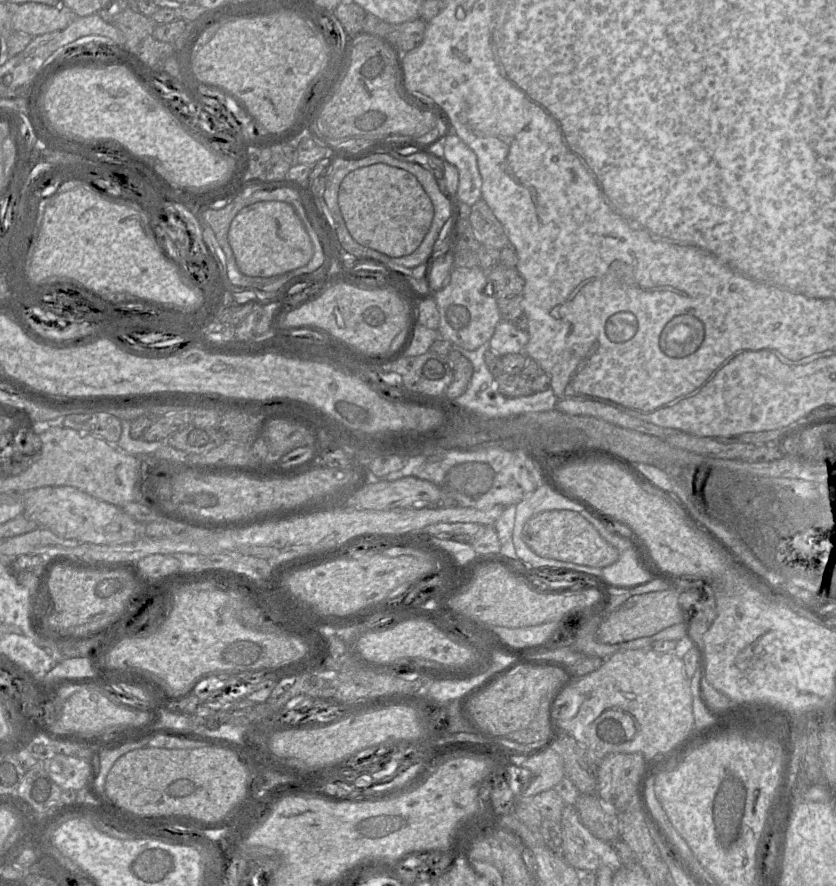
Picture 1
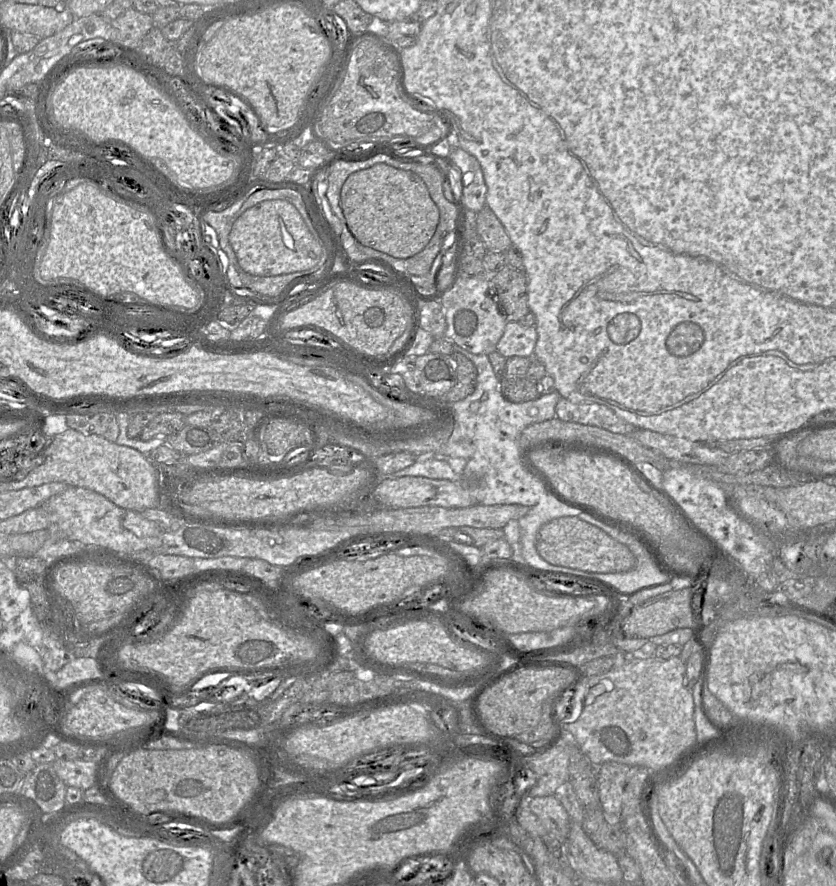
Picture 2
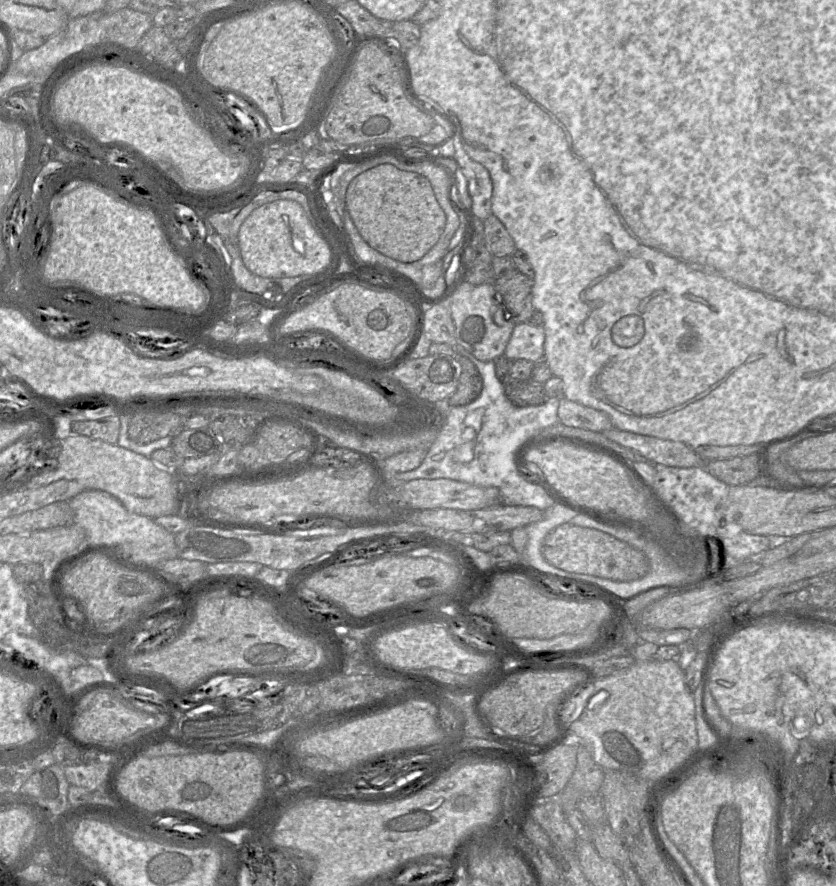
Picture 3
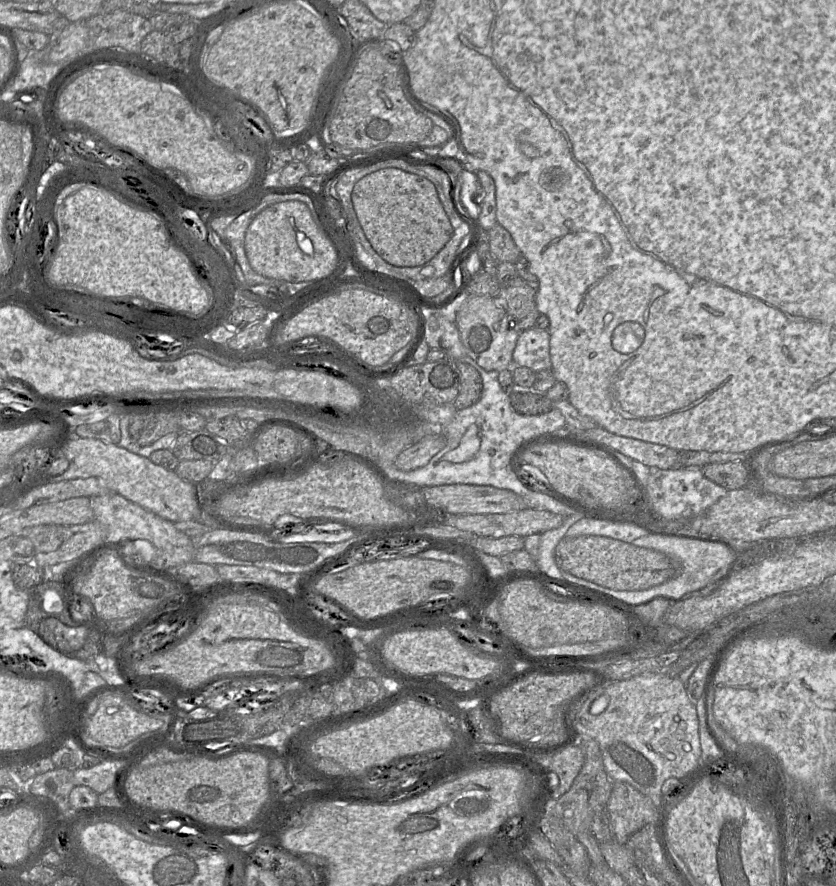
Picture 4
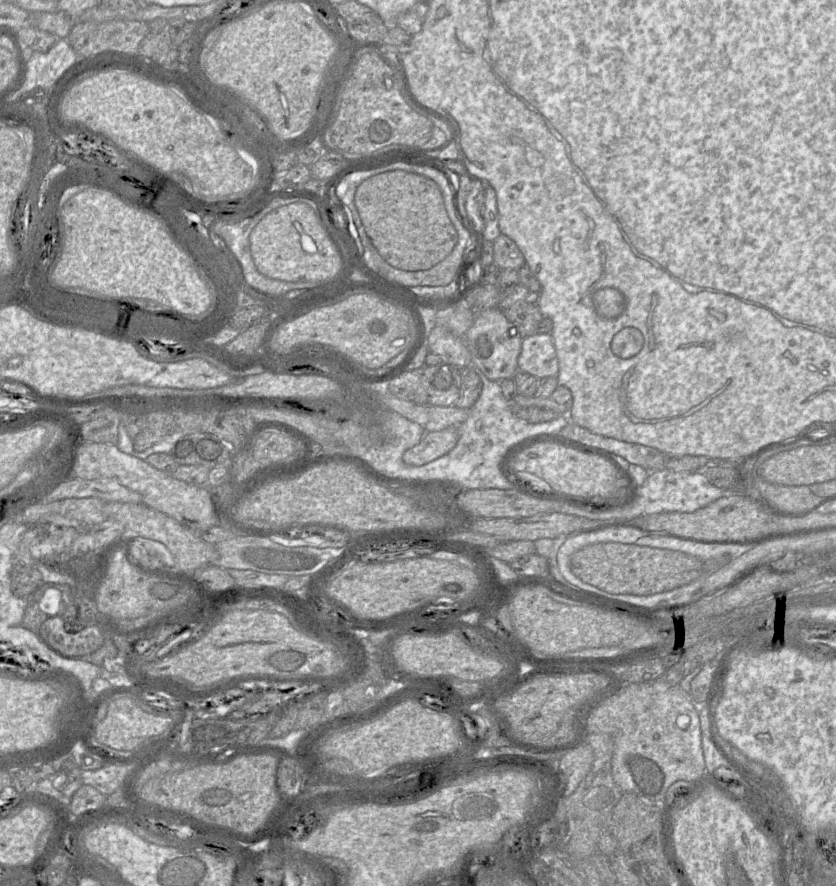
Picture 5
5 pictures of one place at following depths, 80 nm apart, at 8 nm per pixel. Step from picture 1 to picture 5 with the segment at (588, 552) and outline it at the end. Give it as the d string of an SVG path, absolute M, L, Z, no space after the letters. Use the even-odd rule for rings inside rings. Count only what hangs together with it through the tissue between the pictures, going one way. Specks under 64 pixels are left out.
M616 542L587 545L570 558L572 573L583 582L611 594L650 595L688 584L705 573L713 573L731 560L702 560L699 557L671 549L640 547Z

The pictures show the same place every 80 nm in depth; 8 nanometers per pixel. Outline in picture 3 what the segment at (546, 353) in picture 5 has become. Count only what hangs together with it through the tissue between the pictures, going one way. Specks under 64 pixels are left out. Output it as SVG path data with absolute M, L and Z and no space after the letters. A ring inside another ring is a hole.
M528 322L516 324L506 346L504 355L510 360L525 359L536 363L544 358L545 333L543 326L533 326Z

